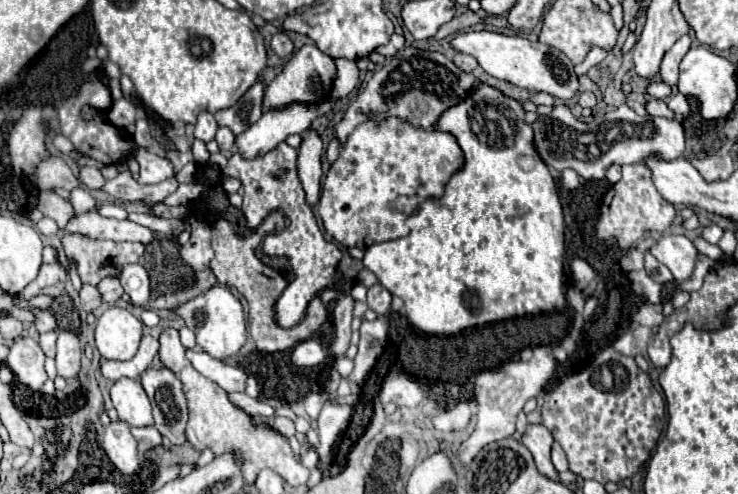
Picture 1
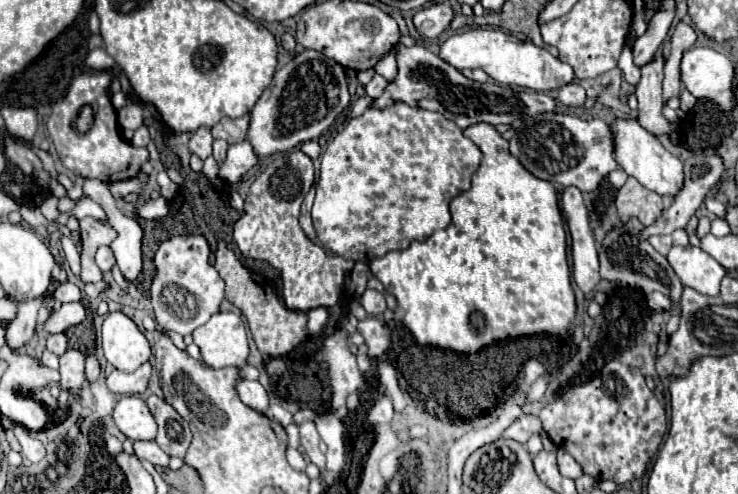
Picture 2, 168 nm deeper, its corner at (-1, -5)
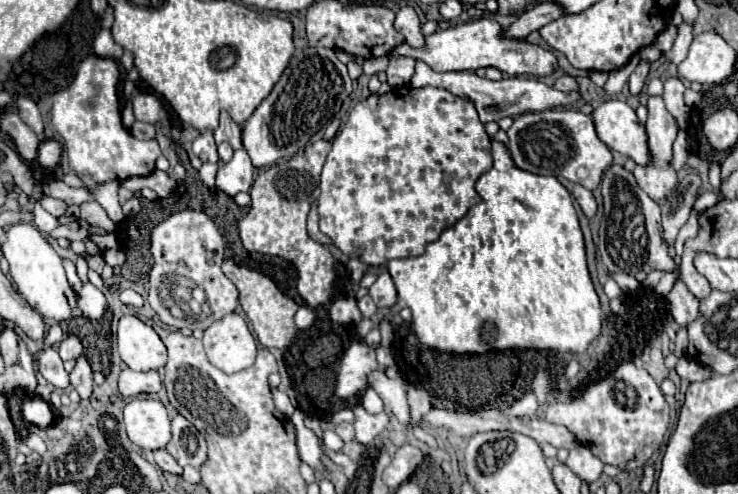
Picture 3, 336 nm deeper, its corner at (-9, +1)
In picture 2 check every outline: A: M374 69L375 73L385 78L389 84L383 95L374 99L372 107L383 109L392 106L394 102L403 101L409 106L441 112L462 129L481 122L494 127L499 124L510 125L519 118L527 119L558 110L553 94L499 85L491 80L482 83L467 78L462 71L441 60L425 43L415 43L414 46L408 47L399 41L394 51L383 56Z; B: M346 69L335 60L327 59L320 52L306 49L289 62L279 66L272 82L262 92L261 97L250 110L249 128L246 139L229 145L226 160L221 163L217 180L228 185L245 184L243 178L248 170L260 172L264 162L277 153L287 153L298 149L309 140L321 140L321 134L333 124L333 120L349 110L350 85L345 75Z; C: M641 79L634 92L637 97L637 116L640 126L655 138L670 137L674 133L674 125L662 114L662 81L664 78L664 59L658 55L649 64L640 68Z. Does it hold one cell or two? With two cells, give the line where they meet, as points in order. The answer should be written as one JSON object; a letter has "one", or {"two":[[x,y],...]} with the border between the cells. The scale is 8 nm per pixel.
{"A":{"two":[[394,51],[397,71],[394,79],[389,83]]},"B":{"two":[[246,138],[257,158],[257,162],[252,168]]},"C":"one"}

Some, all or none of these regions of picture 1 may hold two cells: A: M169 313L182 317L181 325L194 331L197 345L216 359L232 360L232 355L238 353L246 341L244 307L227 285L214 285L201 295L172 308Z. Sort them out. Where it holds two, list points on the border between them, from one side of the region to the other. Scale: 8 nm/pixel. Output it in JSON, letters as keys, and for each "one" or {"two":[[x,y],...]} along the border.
{"A":"one"}

